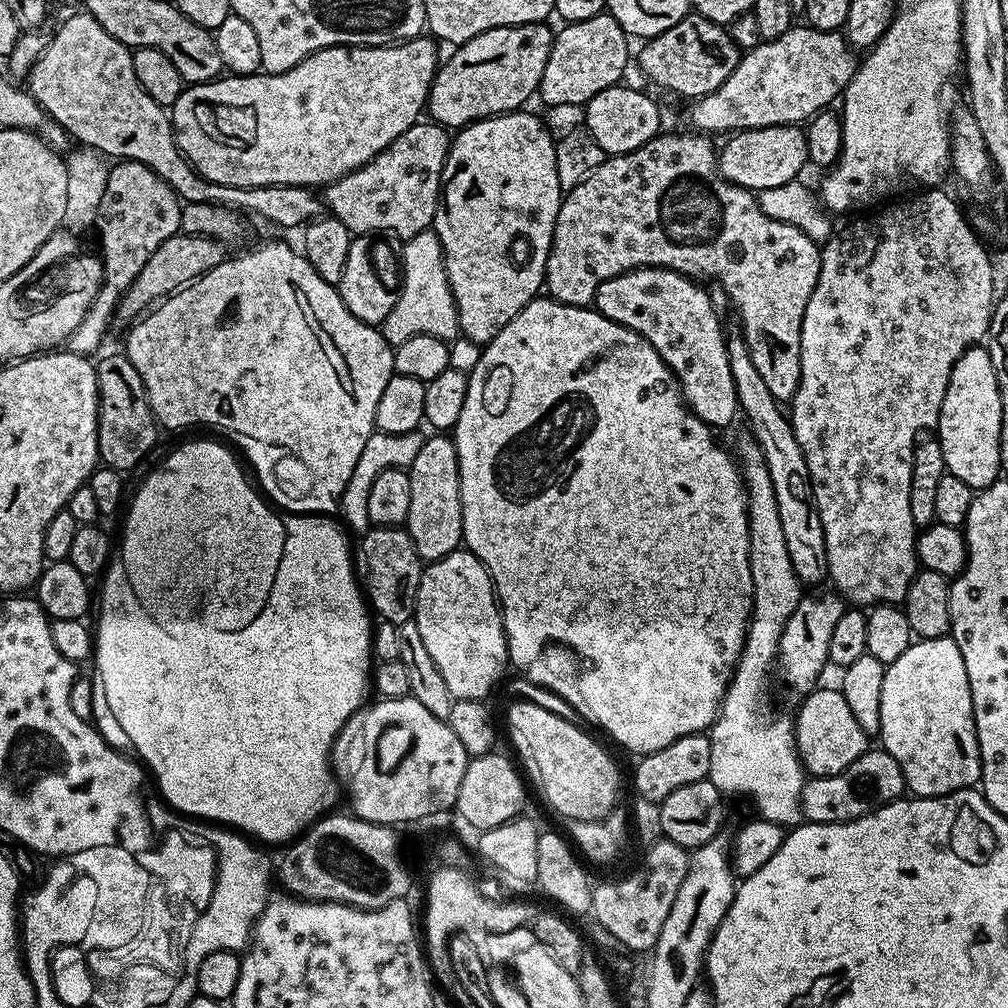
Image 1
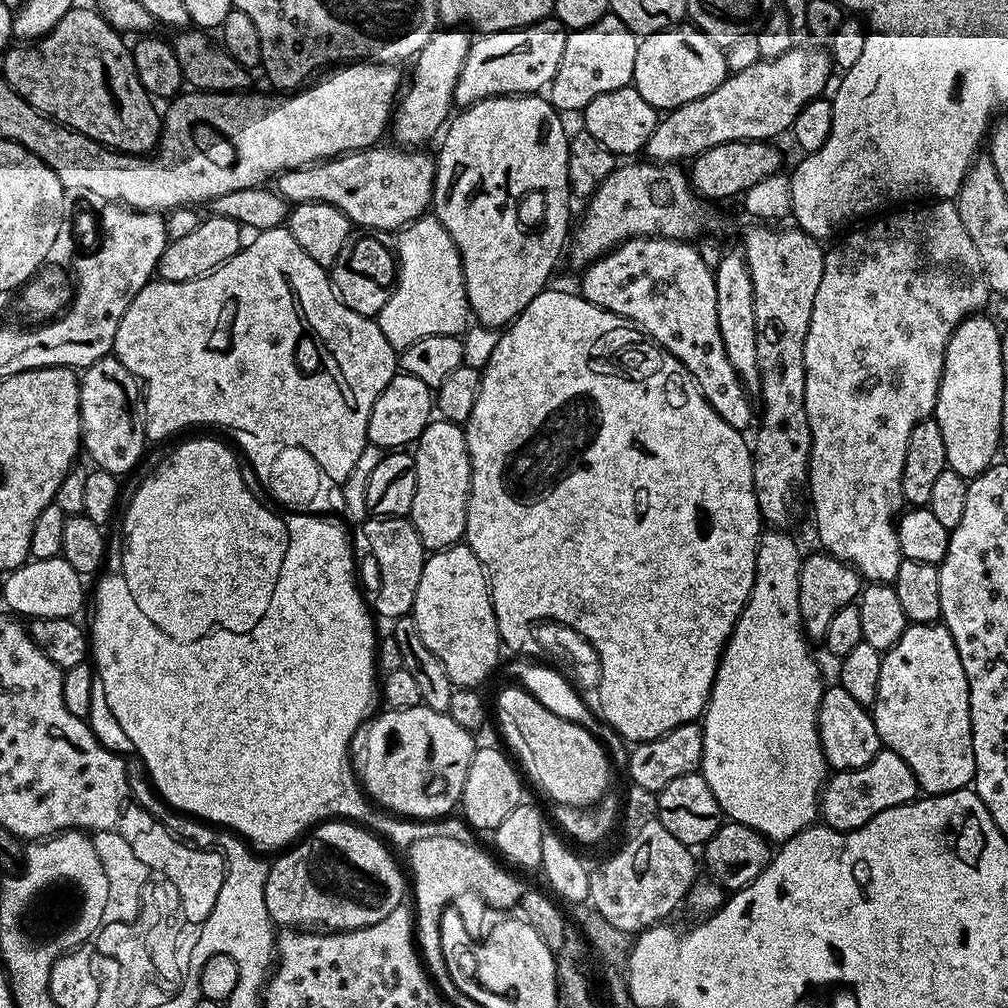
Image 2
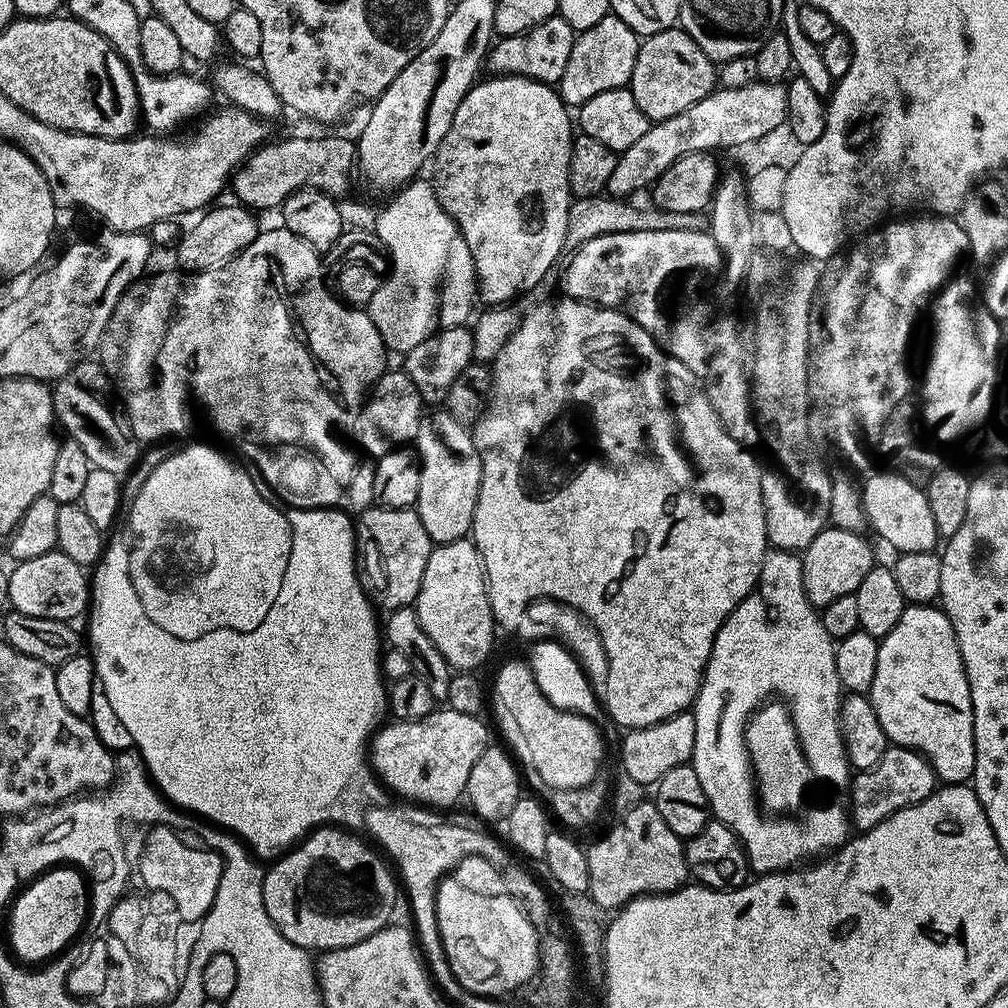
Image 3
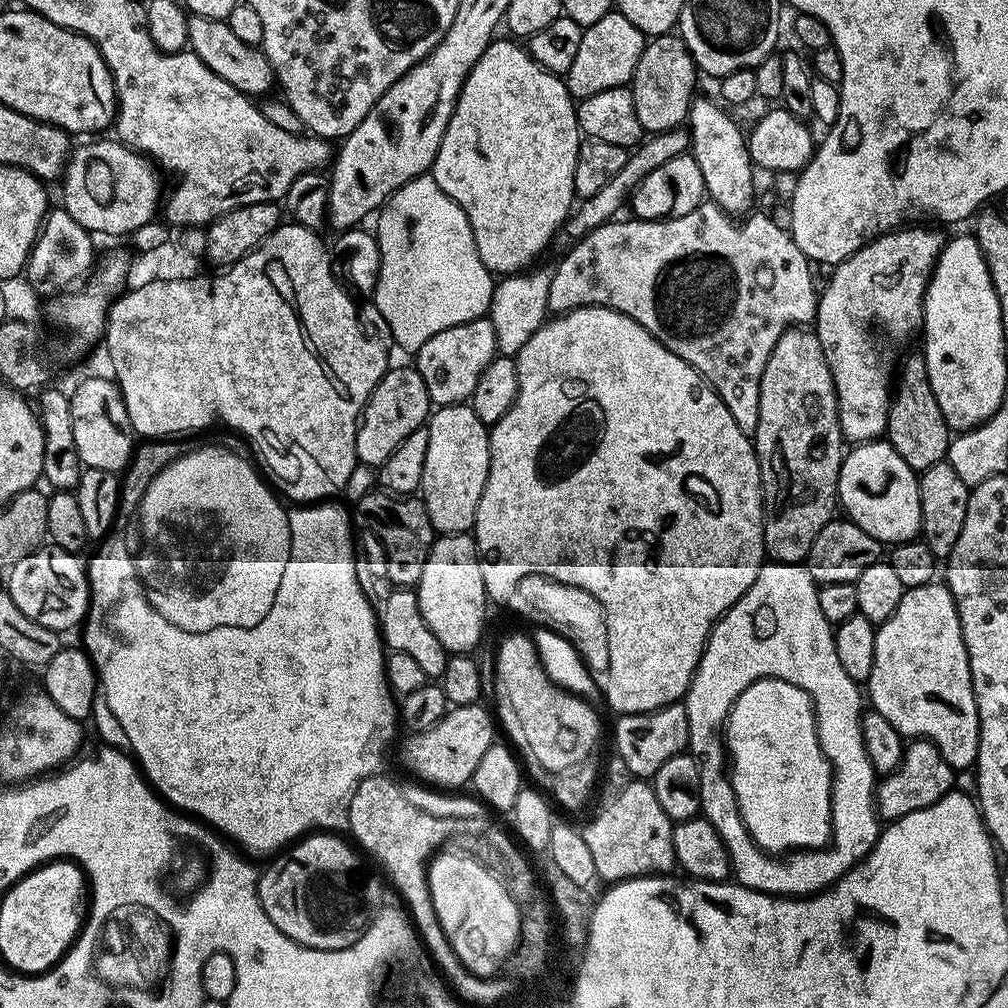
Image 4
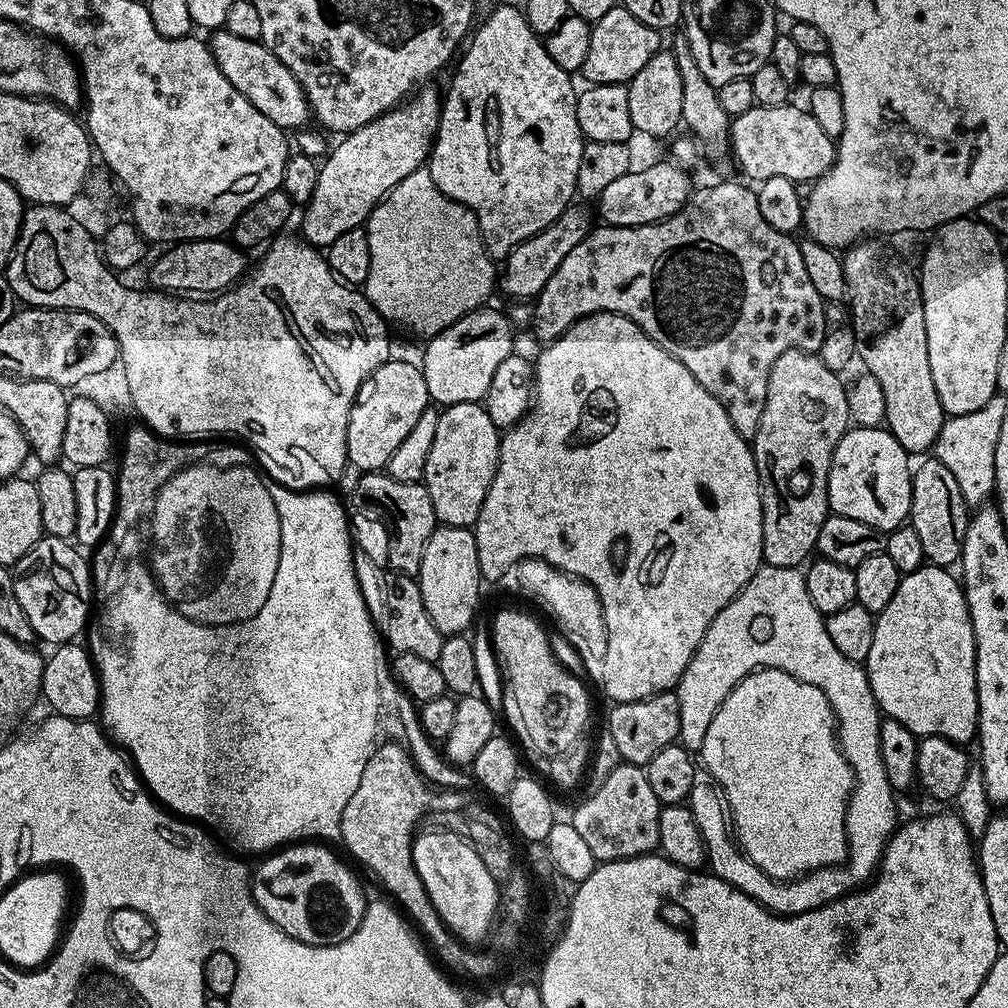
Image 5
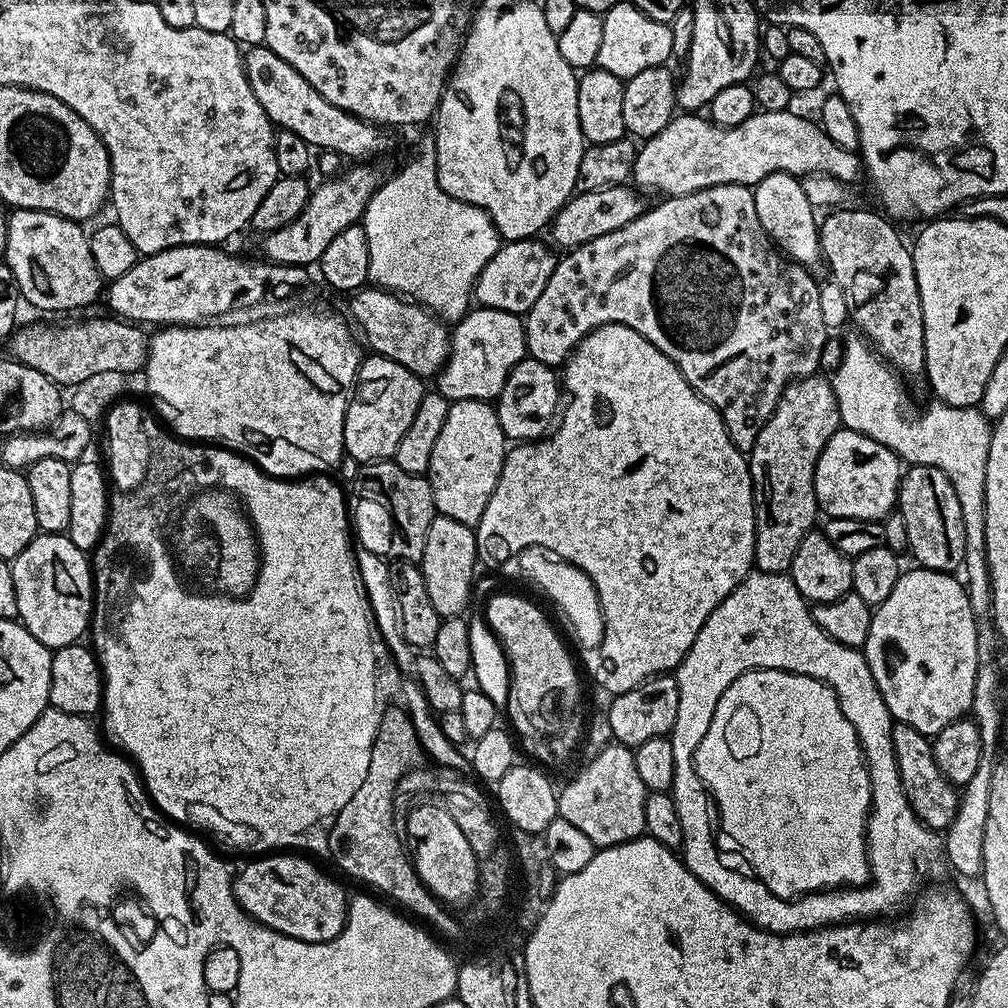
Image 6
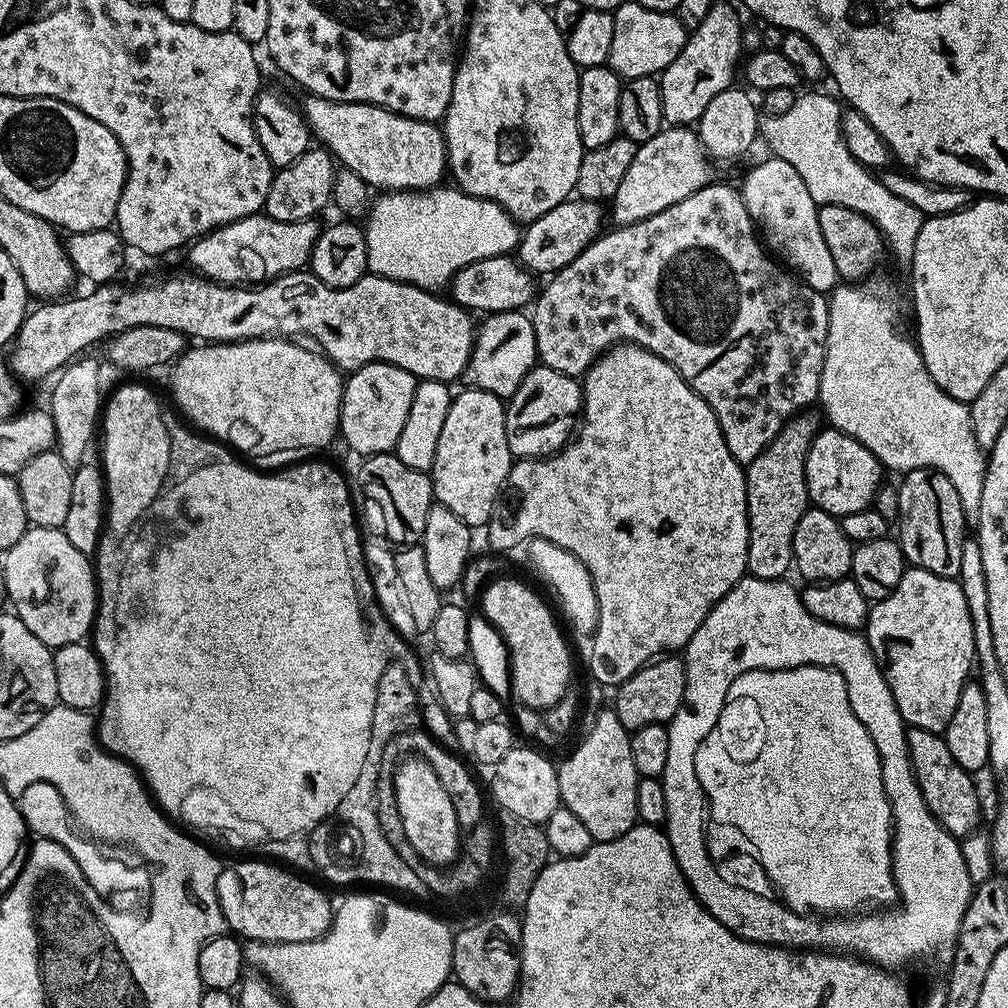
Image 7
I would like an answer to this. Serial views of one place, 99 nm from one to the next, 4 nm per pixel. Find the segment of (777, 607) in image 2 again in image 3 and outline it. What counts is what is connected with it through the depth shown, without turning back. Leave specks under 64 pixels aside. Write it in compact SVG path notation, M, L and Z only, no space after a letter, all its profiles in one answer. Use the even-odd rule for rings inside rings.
M769 551L760 567L756 587L728 615L718 630L710 658L704 667L704 676L700 679L700 688L690 709L694 714L694 754L690 763L706 794L709 813L734 830L746 850L749 869L756 876L787 872L813 858L835 852L850 838L850 817L842 794L847 793L850 787L854 769L848 763L846 746L840 733L842 689L838 670L834 666L835 653L835 643L832 636L826 634L826 626L822 626L820 612L812 607L804 593L800 556L795 552ZM769 698L779 698L786 705L812 775L825 788L824 804L810 809L801 820L769 818L758 803L752 760L744 741L744 728L748 725L749 716Z

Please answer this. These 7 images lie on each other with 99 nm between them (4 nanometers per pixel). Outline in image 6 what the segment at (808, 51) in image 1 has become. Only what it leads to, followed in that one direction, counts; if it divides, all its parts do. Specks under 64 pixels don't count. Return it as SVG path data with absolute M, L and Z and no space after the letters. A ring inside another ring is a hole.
M540 238L531 240L510 240L501 243L499 250L482 266L474 289L474 300L479 307L506 310L510 314L523 317L538 302L550 274L554 274L558 256L551 243L543 244Z

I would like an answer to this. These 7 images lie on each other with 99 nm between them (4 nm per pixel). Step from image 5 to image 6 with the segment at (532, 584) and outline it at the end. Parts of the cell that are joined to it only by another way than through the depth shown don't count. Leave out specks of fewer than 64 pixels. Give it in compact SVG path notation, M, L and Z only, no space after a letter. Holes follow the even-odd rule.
M526 547L514 553L500 565L500 572L512 579L534 584L540 588L564 614L575 642L586 650L597 651L605 636L604 615L592 579L573 564L557 560L540 547Z

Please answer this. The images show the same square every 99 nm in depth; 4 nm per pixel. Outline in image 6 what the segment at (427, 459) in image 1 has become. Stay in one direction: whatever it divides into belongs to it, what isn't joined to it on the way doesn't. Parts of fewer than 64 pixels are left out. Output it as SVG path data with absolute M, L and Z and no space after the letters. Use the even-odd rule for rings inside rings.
M457 400L449 403L446 423L438 434L438 442L434 442L434 454L430 454L430 466L426 473L434 494L437 513L475 526L486 510L486 502L490 502L490 494L494 494L494 486L498 486L505 455L506 437L496 417L496 409L489 401Z

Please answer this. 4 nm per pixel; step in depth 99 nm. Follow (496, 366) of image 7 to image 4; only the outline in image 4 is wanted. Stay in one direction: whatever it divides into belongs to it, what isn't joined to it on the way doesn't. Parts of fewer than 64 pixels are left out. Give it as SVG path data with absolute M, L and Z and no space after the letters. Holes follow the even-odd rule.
M481 318L442 330L442 334L434 334L430 342L415 352L414 367L422 374L422 382L426 382L428 397L433 405L463 404L471 397L474 386L478 386L482 370L490 366L497 354L494 326L488 318Z

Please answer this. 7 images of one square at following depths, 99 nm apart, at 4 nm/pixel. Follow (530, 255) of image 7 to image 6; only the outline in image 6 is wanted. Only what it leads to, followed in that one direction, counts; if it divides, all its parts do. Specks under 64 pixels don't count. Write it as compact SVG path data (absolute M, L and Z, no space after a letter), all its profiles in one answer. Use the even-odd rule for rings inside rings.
M628 184L610 186L593 192L576 192L571 200L567 200L560 207L551 222L551 243L557 249L571 250L586 242L594 242L594 238L602 238L602 234L611 234L614 230L622 230L622 226L630 226L630 222L634 222L634 218L638 218L646 210L643 198L645 199L635 187Z

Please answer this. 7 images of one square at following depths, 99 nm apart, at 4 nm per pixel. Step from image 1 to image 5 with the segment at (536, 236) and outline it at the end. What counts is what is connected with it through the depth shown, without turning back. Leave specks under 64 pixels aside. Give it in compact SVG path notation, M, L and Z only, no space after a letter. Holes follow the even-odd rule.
M500 4L484 21L471 33L470 43L463 49L459 57L460 65L456 68L456 73L452 76L452 81L448 84L448 93L445 91L442 96L440 106L440 125L436 131L436 141L432 143L432 152L428 155L426 167L430 178L434 178L434 186L442 190L454 202L466 206L476 215L476 221L480 227L480 236L484 239L484 248L492 257L493 261L500 262L510 255L526 238L546 230L568 209L568 205L573 203L577 195L576 179L578 178L578 162L582 162L582 150L586 143L584 135L578 126L578 114L576 113L576 97L578 88L572 85L573 77L546 50L544 40L537 36L530 26L527 15L520 12L512 4Z

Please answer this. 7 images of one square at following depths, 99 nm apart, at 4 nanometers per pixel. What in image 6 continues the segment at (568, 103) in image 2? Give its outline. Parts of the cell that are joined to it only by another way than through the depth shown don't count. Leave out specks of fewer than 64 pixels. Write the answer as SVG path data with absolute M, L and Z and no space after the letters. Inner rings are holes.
M618 2L609 12L603 13L603 17L602 43L598 49L595 67L606 70L626 82L634 78L634 74L642 74L642 70L667 65L673 59L673 39L669 25L642 14L638 6L630 2Z

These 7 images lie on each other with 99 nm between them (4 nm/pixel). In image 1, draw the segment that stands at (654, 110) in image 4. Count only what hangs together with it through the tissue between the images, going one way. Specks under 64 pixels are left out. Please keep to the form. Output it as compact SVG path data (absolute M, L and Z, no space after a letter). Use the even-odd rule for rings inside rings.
M689 14L670 30L657 32L643 41L640 68L660 88L680 96L699 98L716 92L738 66L742 50L730 38L727 27L710 22L710 18Z

